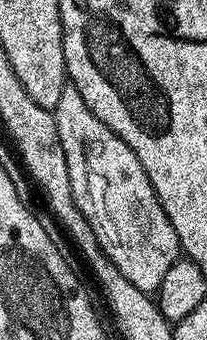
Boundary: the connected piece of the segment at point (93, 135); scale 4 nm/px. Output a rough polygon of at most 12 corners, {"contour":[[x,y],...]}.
{"contour":[[67,83],[52,111],[102,254],[153,294],[180,259],[140,159]]}

